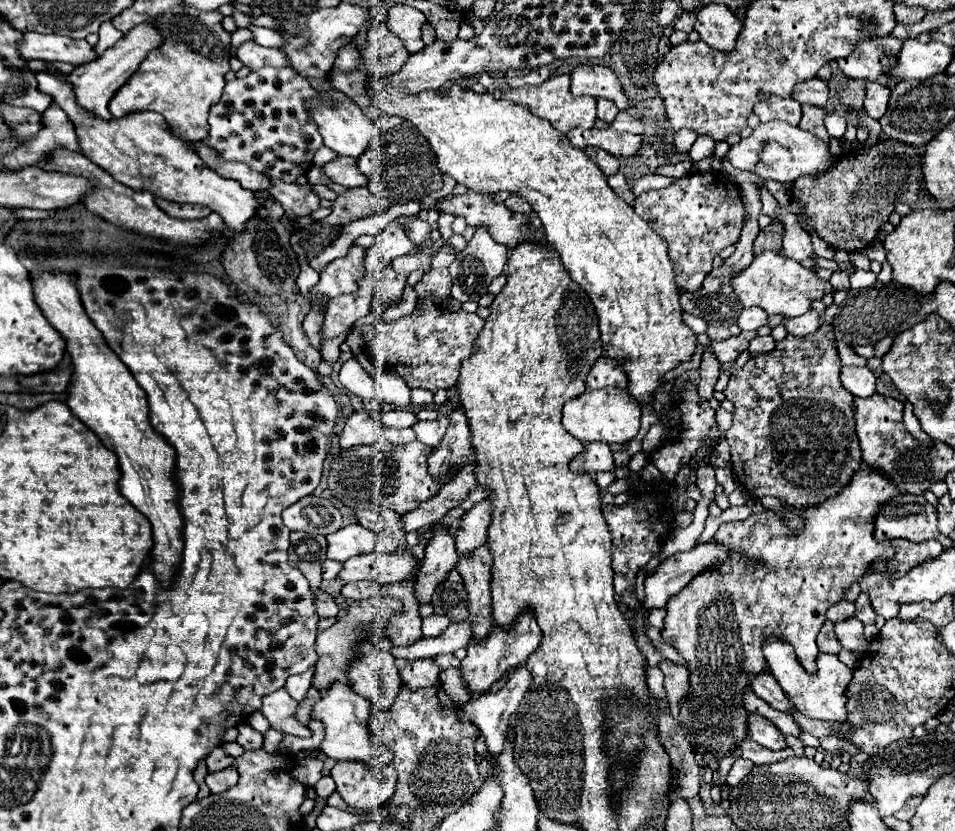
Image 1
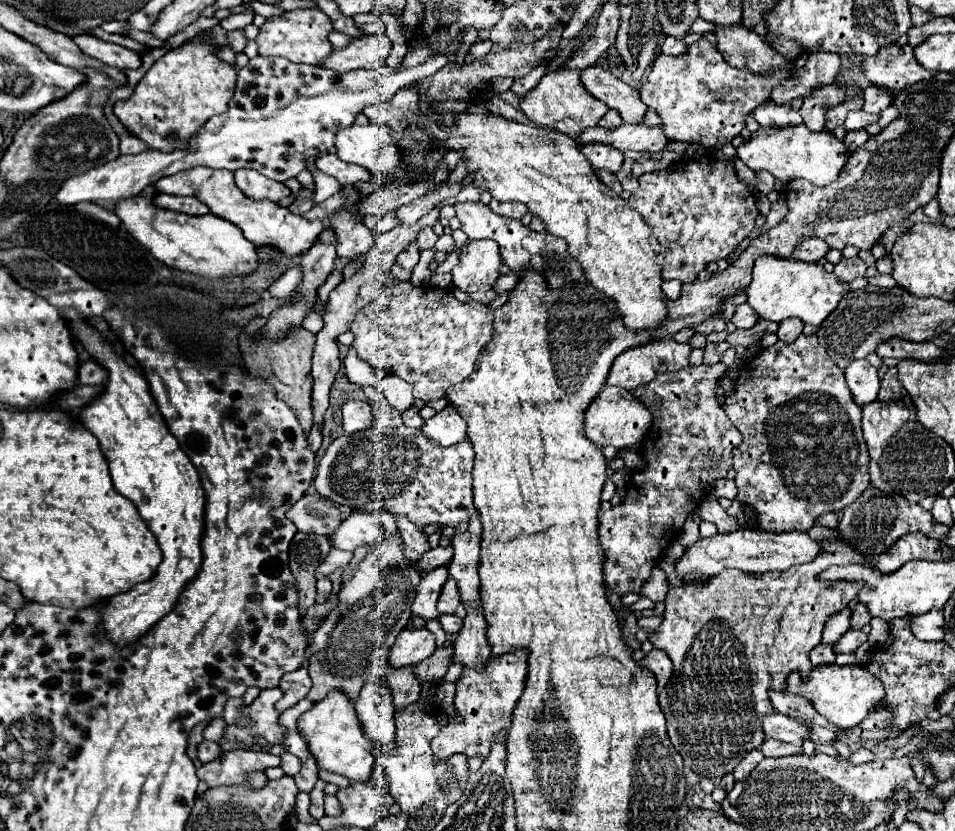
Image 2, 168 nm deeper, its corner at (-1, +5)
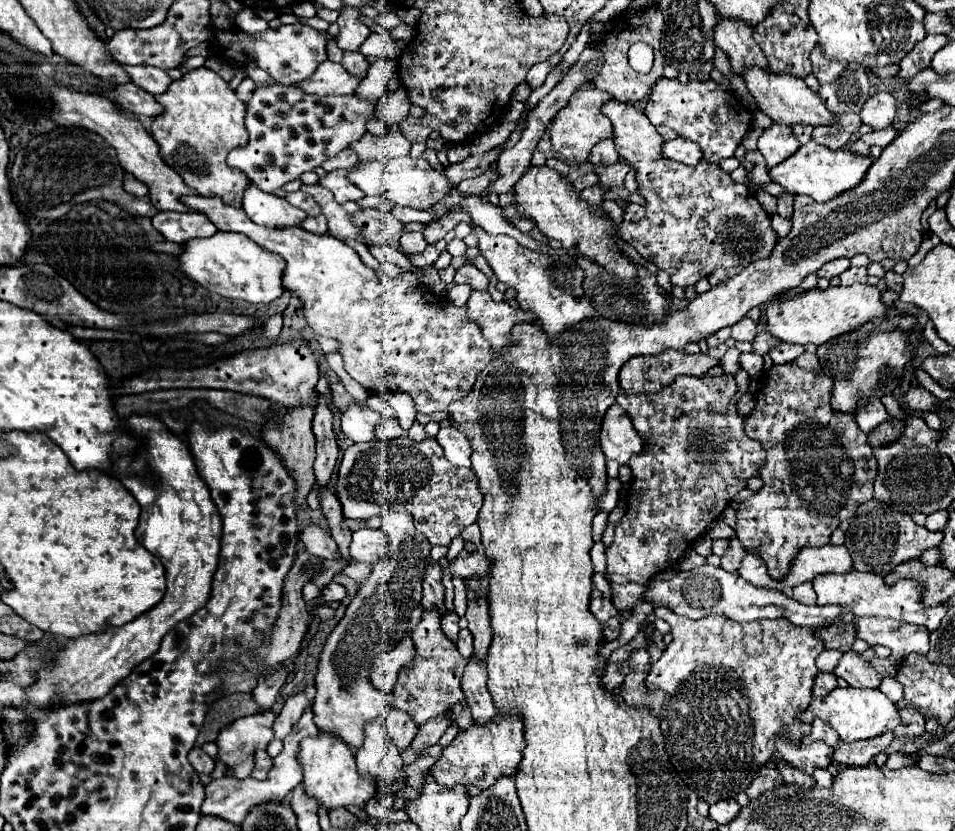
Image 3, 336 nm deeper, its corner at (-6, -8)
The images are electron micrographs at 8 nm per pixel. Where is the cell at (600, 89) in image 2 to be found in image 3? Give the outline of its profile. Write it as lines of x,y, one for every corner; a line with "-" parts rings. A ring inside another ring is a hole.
609,100
603,104
601,112
613,122
613,136
617,144
617,152
621,158
625,158
631,167
636,170
638,191
647,200
643,206
629,204
627,214
629,218
623,218
619,232
627,244
631,244
645,260
653,262
659,270
669,274
669,280
673,286
695,286
701,278
709,276
717,268
731,268
731,266
747,266
749,262
757,258
765,258
775,248
777,236
771,230
771,218
757,202
755,194
745,188
743,184
737,184
731,180
729,172
721,170
719,164
699,162
695,166
683,166
679,162
663,160
661,144
663,138
655,130
655,126
649,122
649,118
639,112
635,106
619,100

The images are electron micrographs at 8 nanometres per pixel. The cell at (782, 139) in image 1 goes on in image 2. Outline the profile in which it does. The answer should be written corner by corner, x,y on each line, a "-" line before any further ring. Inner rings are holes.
806,125
788,129
758,129
750,141
738,147
738,157
754,171
770,171
780,181
806,179
818,187
832,183
848,161
848,147
828,131
810,131

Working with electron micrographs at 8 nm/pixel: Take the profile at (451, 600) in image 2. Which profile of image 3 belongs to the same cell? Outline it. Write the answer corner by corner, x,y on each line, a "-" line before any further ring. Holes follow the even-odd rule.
445,612
441,616
441,628
445,632
445,636
451,636
451,640
457,640
457,632
459,632
459,616
455,612

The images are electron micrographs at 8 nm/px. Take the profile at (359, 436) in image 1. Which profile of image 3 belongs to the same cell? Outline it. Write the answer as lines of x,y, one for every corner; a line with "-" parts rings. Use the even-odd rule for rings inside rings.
351,404
343,416
341,416
341,426
343,434
351,438
353,442
369,442
375,438
375,426
381,422
381,416
365,406

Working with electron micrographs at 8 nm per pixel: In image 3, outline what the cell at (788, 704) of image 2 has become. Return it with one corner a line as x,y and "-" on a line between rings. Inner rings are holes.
815,718
813,724
811,724
811,732
809,732
809,736
803,736
801,742
803,742
803,744
811,744
811,742
815,742
815,740
823,740
825,744
829,744
829,746
835,748
839,736
837,736
837,732
833,732
833,728
831,728
827,722

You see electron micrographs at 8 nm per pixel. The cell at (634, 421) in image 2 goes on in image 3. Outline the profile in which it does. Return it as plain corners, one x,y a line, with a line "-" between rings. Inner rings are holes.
613,404
605,416
601,426
601,450
607,460
615,460
619,464
627,464
633,454
639,454
645,448
645,442
637,434
627,412

